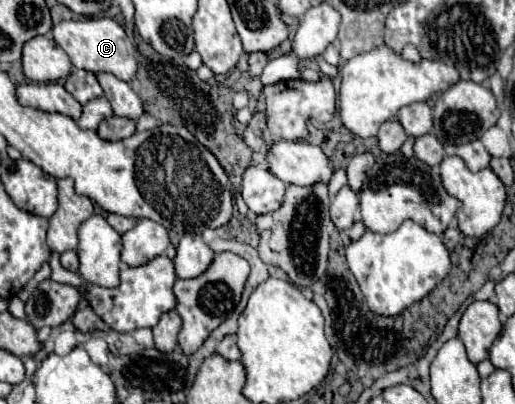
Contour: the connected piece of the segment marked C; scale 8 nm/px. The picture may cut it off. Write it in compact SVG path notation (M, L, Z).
M85 17L85 19L69 19L53 25L53 39L55 43L69 55L71 63L77 69L85 69L91 73L107 71L115 77L121 77L123 81L131 81L137 73L137 59L135 59L135 47L127 39L123 27L113 21L111 17Z

